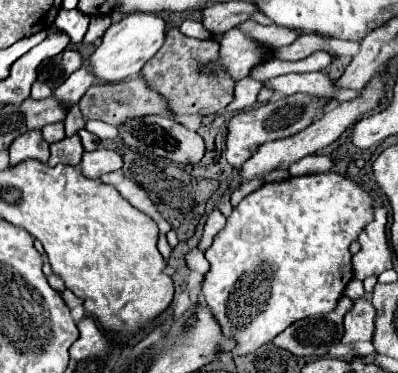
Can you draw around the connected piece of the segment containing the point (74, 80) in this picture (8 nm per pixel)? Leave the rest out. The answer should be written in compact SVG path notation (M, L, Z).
M84 63L78 71L74 71L66 83L62 83L56 91L54 97L64 103L64 105L76 105L80 101L80 97L84 97L84 93L88 91L88 87L94 83L96 79L92 79L92 75L88 75L88 63Z

